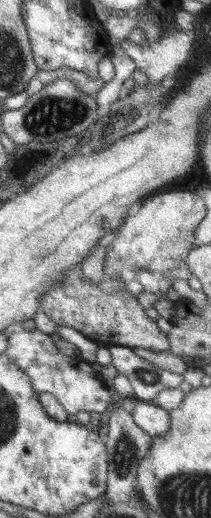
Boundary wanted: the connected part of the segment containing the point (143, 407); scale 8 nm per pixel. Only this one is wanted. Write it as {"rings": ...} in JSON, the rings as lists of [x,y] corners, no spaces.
{"rings":[[[136,400],[135,409],[131,412],[135,424],[149,436],[157,437],[169,431],[171,418],[169,411],[159,408],[149,401]]]}

